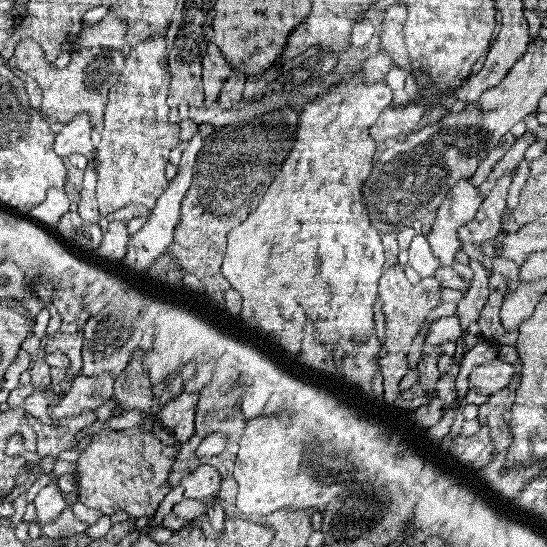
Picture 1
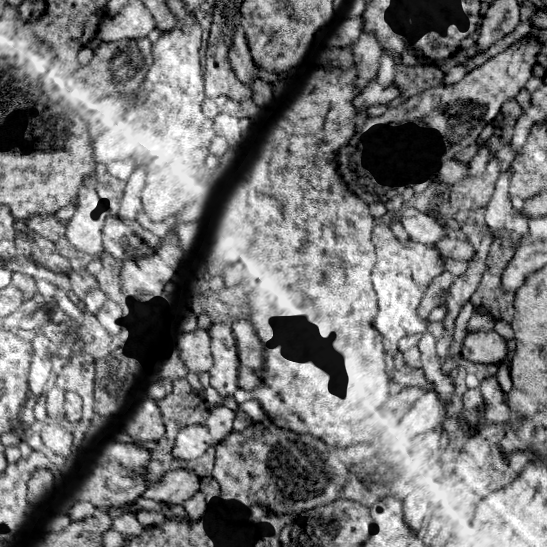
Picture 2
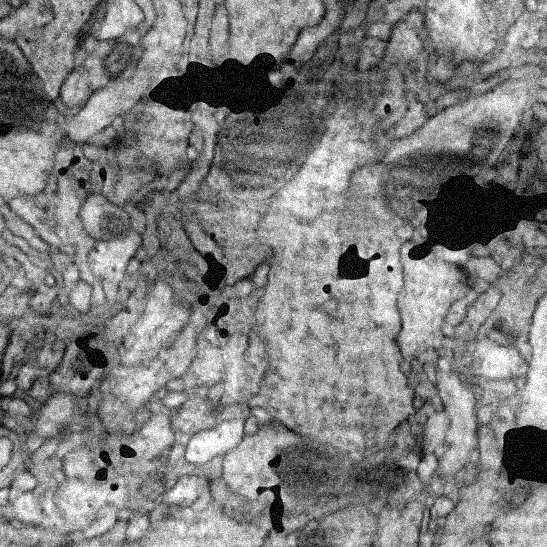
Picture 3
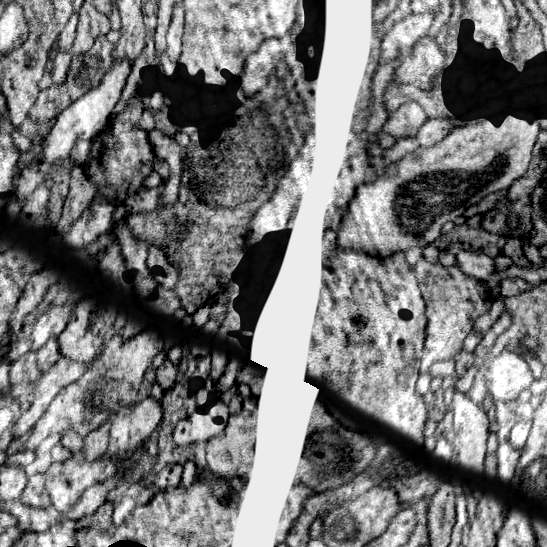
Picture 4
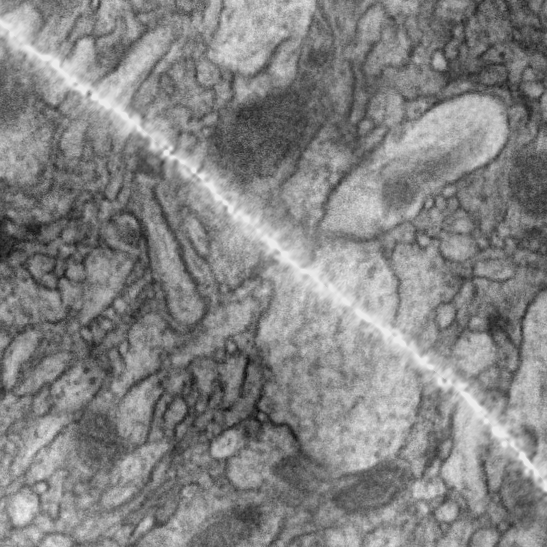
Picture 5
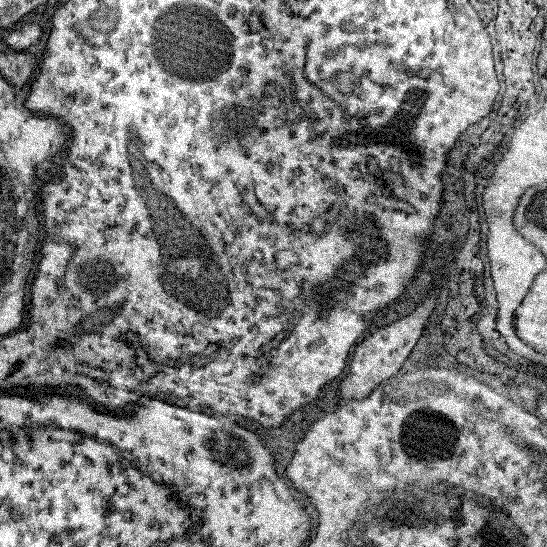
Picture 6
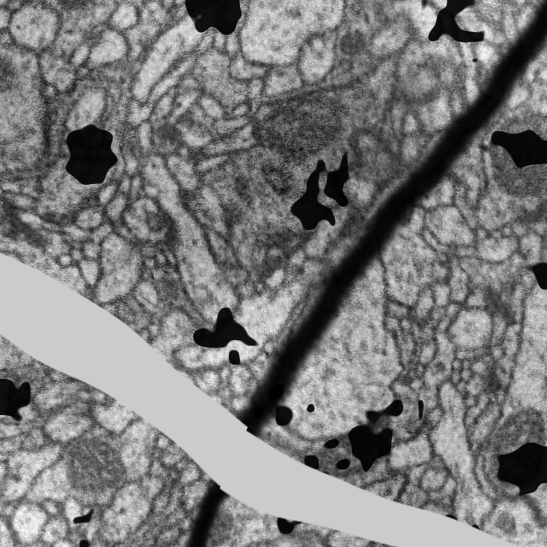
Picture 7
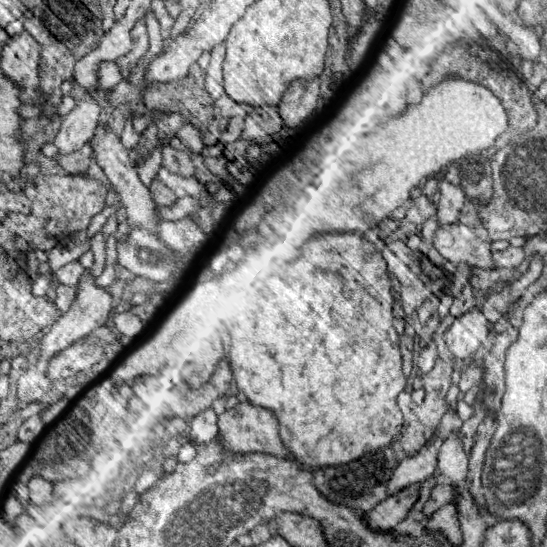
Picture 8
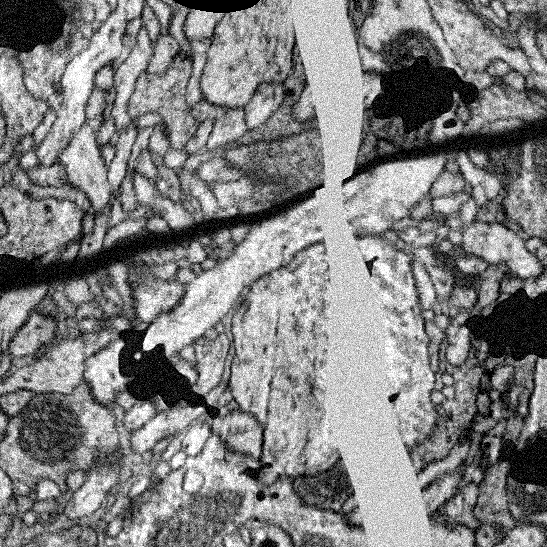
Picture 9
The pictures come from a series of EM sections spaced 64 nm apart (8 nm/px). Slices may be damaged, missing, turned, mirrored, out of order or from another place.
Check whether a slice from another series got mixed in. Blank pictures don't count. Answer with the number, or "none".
6

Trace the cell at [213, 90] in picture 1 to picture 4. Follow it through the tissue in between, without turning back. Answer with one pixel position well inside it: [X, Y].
[175, 32]

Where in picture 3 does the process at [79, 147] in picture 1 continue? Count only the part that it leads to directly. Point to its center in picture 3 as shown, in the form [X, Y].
[100, 110]

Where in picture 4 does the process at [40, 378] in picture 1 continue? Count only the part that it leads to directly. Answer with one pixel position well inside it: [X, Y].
[49, 324]

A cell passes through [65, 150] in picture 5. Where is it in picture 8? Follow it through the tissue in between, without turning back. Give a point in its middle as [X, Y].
[78, 128]

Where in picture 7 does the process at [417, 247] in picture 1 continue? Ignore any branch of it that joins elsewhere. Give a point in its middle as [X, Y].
[449, 227]

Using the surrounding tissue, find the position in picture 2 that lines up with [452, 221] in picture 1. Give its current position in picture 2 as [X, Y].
[445, 188]

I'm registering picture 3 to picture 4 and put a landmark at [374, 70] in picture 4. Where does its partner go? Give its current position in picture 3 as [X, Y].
[358, 58]

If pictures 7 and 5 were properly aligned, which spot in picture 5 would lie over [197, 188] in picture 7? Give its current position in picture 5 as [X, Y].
[179, 210]

